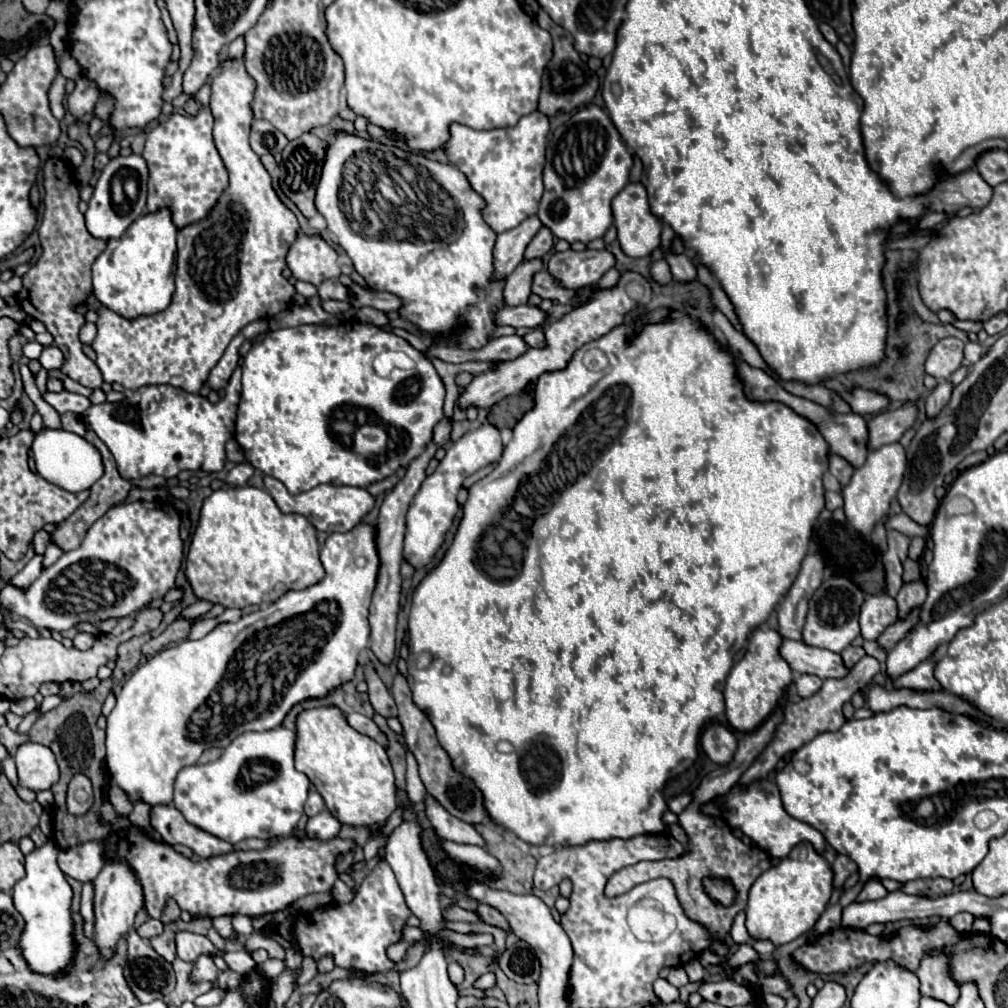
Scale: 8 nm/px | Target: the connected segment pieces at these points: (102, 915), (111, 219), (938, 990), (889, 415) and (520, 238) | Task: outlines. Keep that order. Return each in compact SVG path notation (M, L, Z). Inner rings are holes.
M107 862L99 876L93 880L95 888L95 898L93 898L93 908L95 908L95 946L99 950L99 956L103 960L109 960L121 938L127 936L127 932L133 928L133 920L137 912L143 908L143 890L131 872L129 866L121 862Z
M131 154L127 158L117 156L113 160L109 160L109 164L101 170L95 192L89 200L89 210L85 212L85 224L87 224L89 234L93 238L99 238L105 242L111 238L123 236L123 232L145 212L145 200L147 200L147 164L143 160L143 156ZM125 180L137 182L135 198L131 198L125 192Z
M945 950L927 952L917 968L917 976L921 980L921 994L943 1000L949 1006L957 1002L959 986L951 976L949 956Z
M917 400L905 402L897 410L879 412L869 418L869 448L881 448L883 444L897 442L909 428L913 428L915 420L919 416Z
M531 216L523 220L517 228L501 232L495 242L493 258L495 258L495 272L493 280L505 280L521 262L523 252L527 244L533 240L533 236L541 230L541 220L537 216Z

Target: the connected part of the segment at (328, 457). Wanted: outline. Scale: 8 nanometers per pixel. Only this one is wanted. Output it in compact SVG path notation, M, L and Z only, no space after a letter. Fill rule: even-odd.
M349 320L337 326L303 324L267 332L263 340L253 342L241 370L243 390L237 408L235 440L251 466L281 480L291 494L311 490L317 484L367 488L379 482L419 456L433 436L433 426L443 418L445 384L433 364L407 340L375 324ZM383 350L401 350L417 366L407 372L395 370L391 376L381 378L373 372L373 358Z

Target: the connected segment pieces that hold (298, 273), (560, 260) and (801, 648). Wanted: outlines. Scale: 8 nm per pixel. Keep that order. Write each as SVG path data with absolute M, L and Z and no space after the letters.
M301 234L289 248L287 266L295 280L311 282L315 286L319 286L323 280L341 276L337 252L319 236Z
M567 250L555 252L547 262L547 272L557 280L561 288L579 290L595 286L603 272L613 268L615 258L607 250Z
M783 640L781 656L795 672L813 674L819 676L821 680L845 678L851 672L851 668L843 664L841 654L825 648L807 646L801 640Z

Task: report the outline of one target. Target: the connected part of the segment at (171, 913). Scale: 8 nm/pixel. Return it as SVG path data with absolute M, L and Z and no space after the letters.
M169 900L167 906L165 906L165 910L163 910L161 922L163 922L163 924L171 924L171 922L175 922L175 920L179 920L179 918L181 918L181 910L179 910L179 906L177 906L173 900Z

